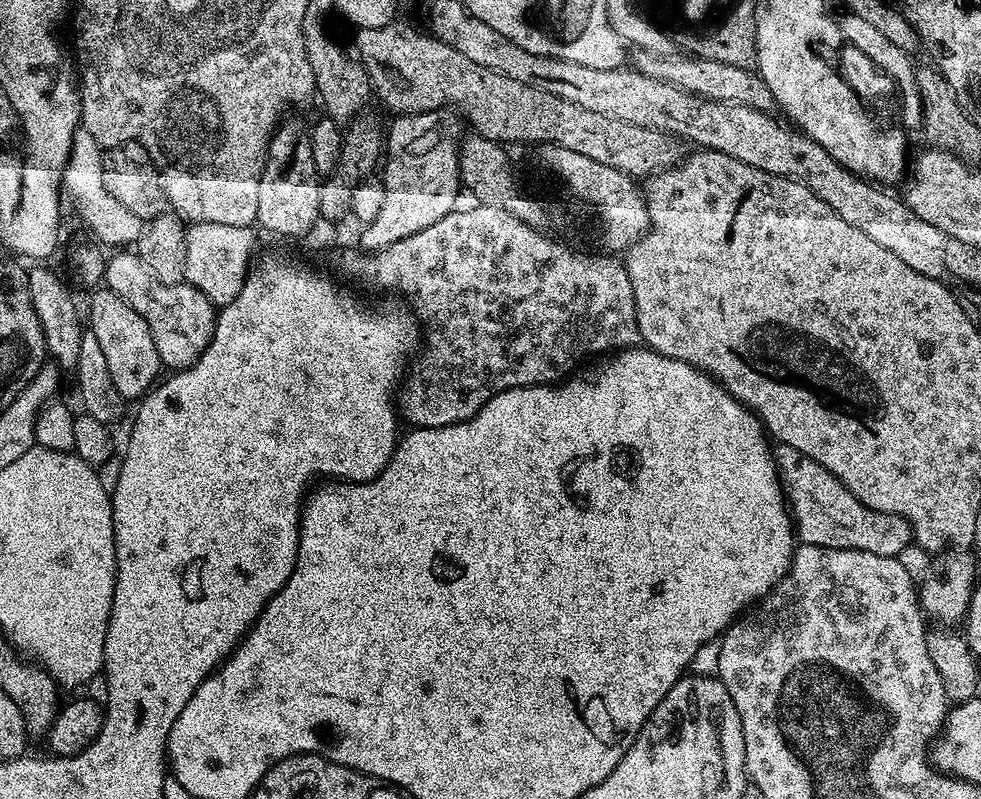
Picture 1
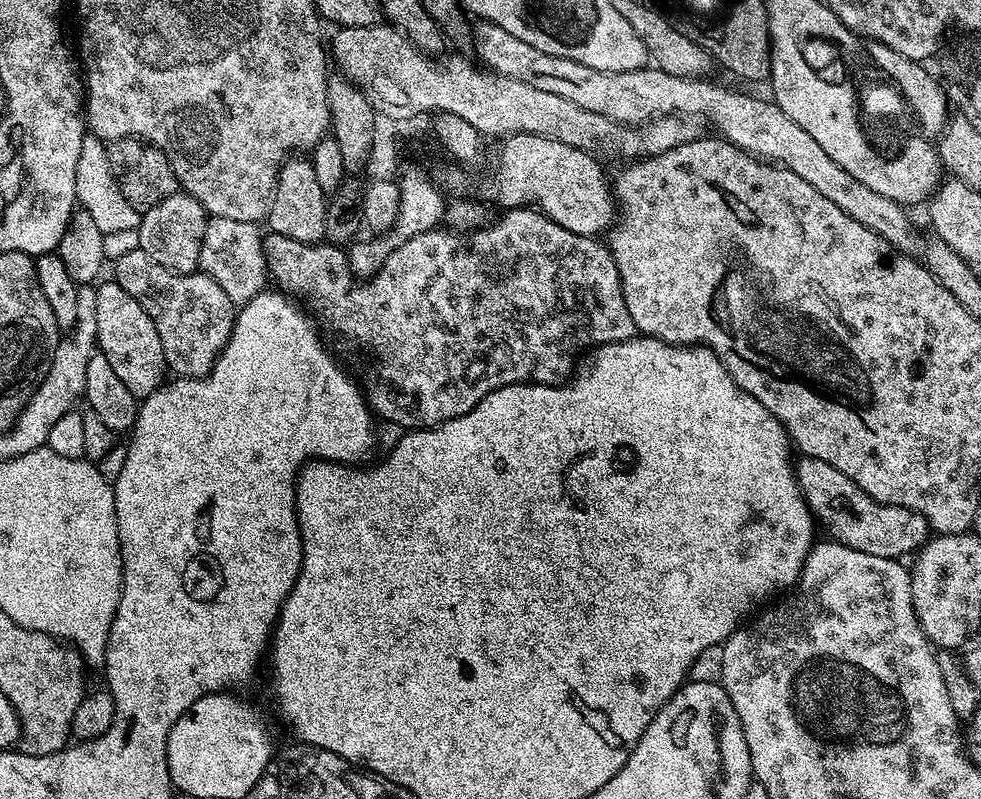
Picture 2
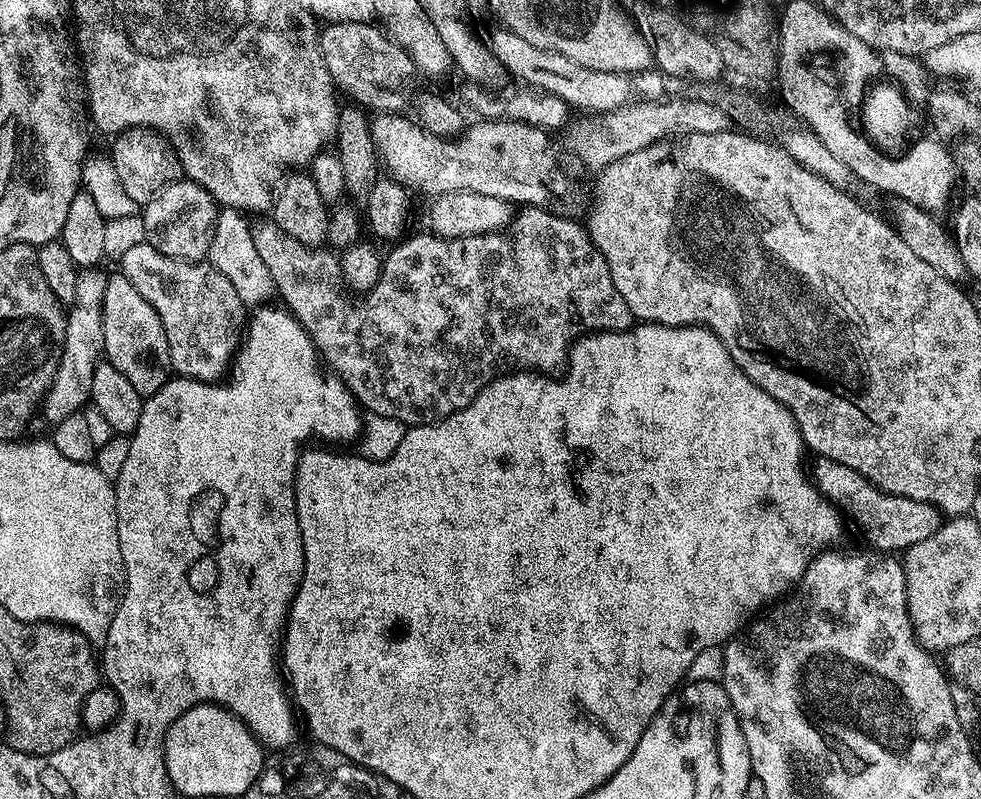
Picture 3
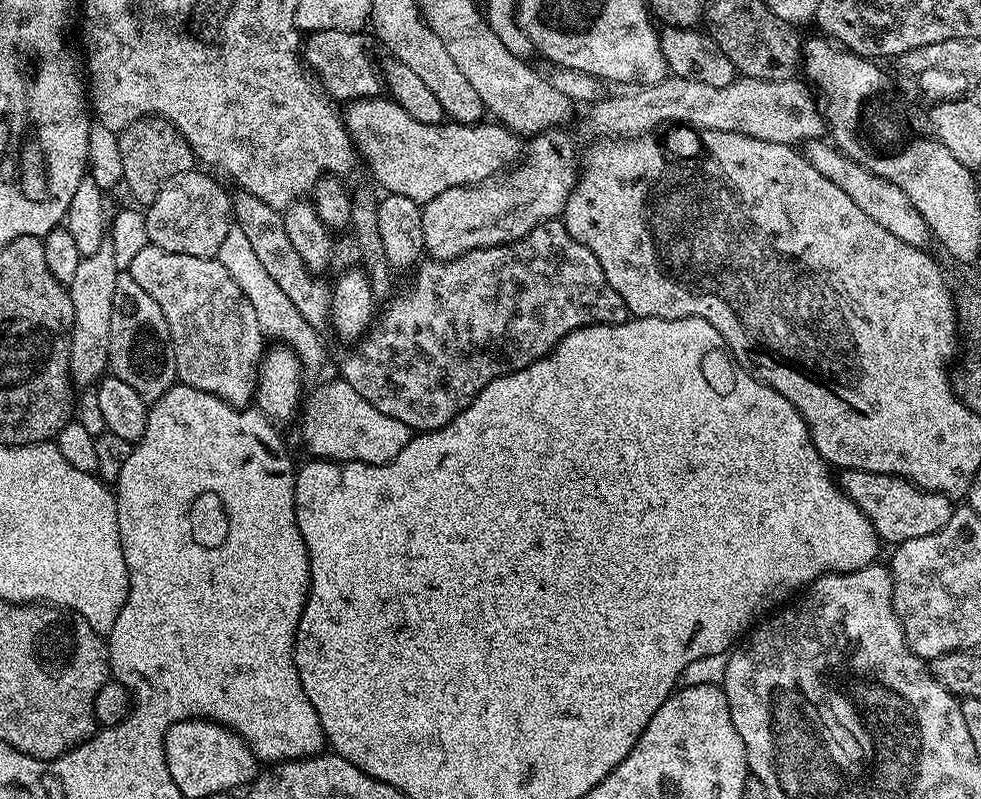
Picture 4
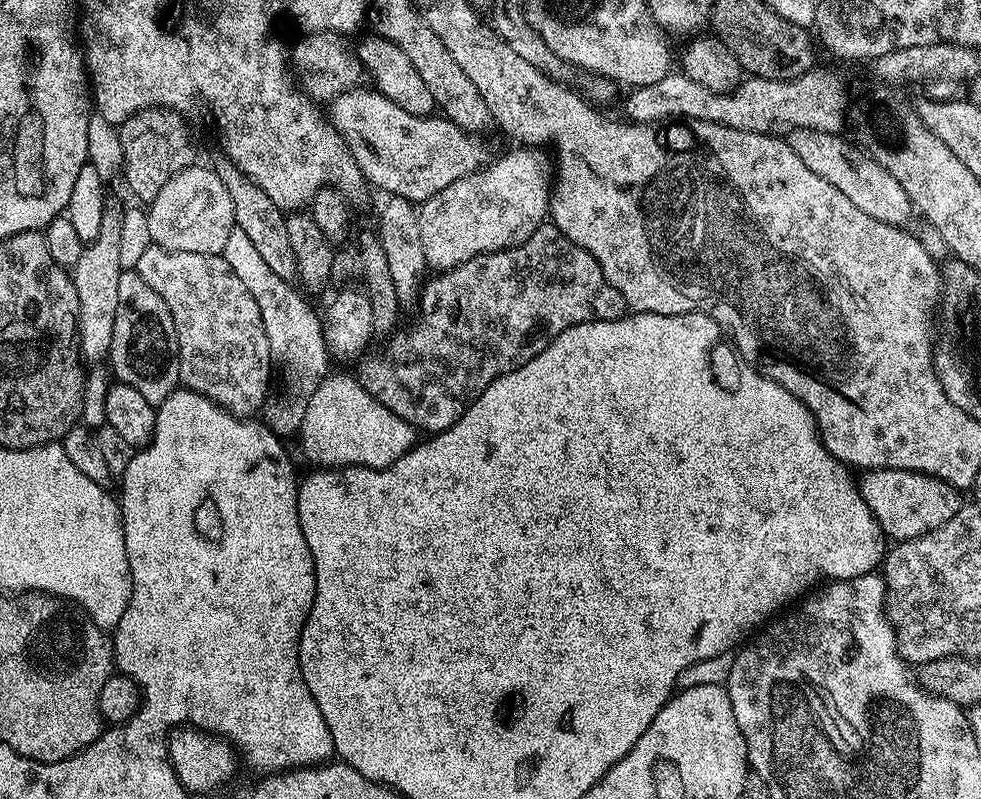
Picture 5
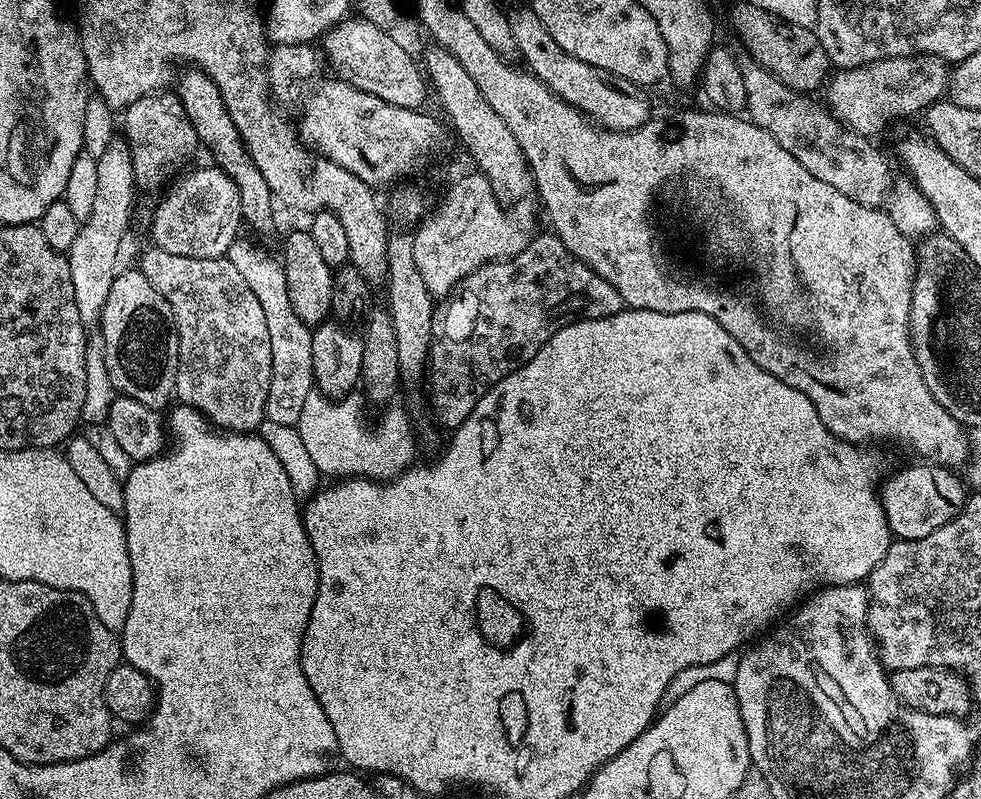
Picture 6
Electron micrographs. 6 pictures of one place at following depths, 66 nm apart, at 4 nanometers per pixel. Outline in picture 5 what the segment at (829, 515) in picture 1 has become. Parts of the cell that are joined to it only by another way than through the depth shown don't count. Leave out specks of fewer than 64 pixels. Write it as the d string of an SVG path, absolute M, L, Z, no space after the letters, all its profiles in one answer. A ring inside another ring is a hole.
M873 468L858 480L860 493L889 541L899 542L938 530L962 507L961 493L945 480L905 468Z

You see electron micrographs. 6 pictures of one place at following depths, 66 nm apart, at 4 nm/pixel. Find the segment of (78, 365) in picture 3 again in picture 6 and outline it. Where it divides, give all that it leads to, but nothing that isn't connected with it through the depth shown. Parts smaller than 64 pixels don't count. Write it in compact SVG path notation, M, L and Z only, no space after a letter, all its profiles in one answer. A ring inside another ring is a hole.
M114 139L109 148L97 157L96 162L98 191L94 207L89 218L81 223L78 238L74 238L74 246L70 246L66 254L70 266L70 282L74 282L74 300L78 302L78 314L86 326L99 325L106 300L110 298L110 286L117 277L114 261L117 260L118 245L122 236L130 232L128 223L132 220L132 203L138 195L134 162L123 139Z

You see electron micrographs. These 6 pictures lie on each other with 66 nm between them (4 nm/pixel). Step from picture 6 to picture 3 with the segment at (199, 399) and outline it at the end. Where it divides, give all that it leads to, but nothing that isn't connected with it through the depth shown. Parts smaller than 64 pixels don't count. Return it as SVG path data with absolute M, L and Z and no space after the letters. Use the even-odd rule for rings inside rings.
M142 243L133 247L128 251L125 257L118 261L119 271L124 273L125 278L134 286L134 290L138 290L138 294L142 294L142 298L146 298L146 302L150 302L150 306L154 306L154 310L158 314L158 318L162 318L162 330L166 330L166 342L170 346L170 362L172 363L172 372L177 377L187 378L189 380L203 380L205 382L216 382L221 379L220 376L229 371L230 365L233 363L238 349L242 343L242 333L246 328L246 306L238 298L238 290L234 290L234 286L230 286L230 282L226 282L226 278L213 268L208 262L193 262L191 260L175 260L173 256L162 254L158 250L154 250L154 246L148 243Z

